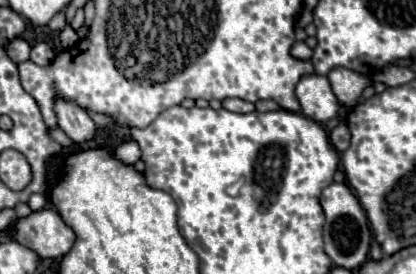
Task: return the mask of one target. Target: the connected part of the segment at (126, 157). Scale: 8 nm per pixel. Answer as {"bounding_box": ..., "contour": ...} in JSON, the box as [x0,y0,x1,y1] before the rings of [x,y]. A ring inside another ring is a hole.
{"bounding_box":[114,140,140,166],"contour":[[[126,140],[126,142],[116,146],[114,158],[120,160],[122,164],[126,164],[126,166],[132,166],[132,164],[136,164],[140,160],[140,148],[138,148],[138,144],[134,140]]]}

